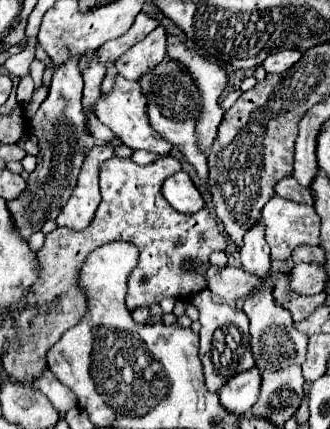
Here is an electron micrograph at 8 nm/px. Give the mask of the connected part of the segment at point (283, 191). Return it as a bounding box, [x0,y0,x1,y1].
[275,176,313,204]

